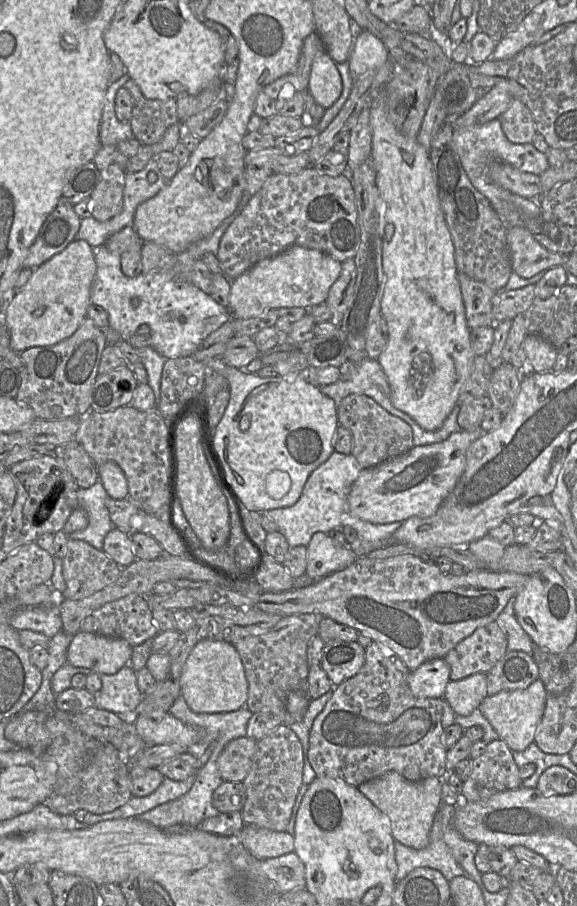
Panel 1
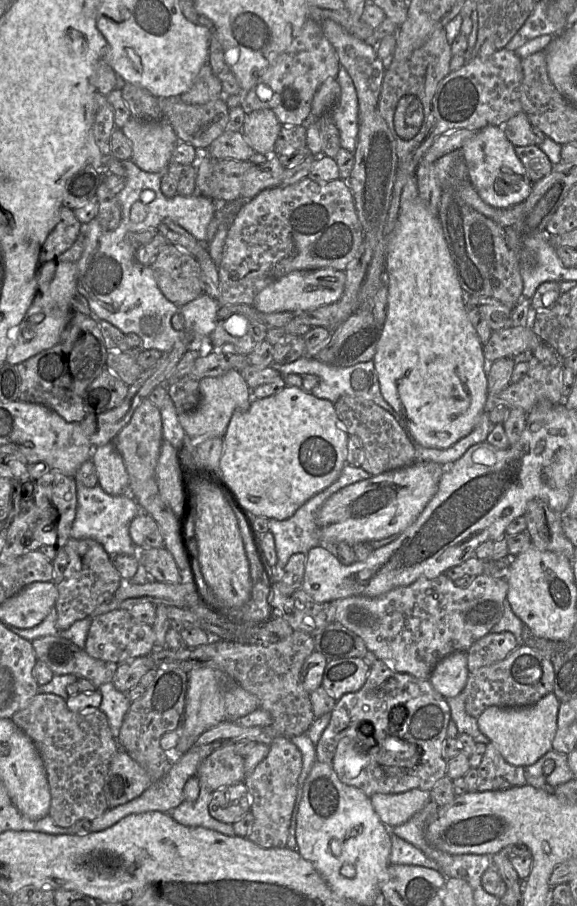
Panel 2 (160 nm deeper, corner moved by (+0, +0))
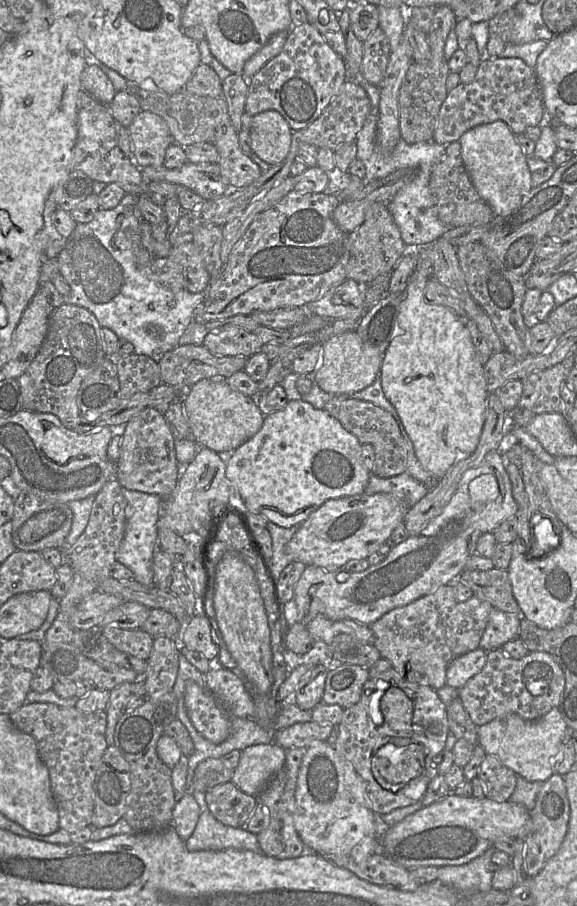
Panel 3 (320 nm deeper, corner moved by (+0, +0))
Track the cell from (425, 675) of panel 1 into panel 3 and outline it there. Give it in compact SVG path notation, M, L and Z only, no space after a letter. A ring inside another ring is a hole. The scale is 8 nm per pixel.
M482 648L454 658L446 670L446 685L459 689L476 675L485 665L487 651Z

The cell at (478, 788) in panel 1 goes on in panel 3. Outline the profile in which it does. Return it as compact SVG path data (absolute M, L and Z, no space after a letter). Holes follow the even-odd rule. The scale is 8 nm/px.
M487 755L480 765L477 778L484 785L485 797L496 802L508 801L513 794L517 775L500 763L494 756Z

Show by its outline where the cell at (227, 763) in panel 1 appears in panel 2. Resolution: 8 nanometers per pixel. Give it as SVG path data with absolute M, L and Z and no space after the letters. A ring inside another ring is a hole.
M226 745L215 749L198 766L196 776L199 787L214 792L245 779L244 757L235 751L235 745Z

